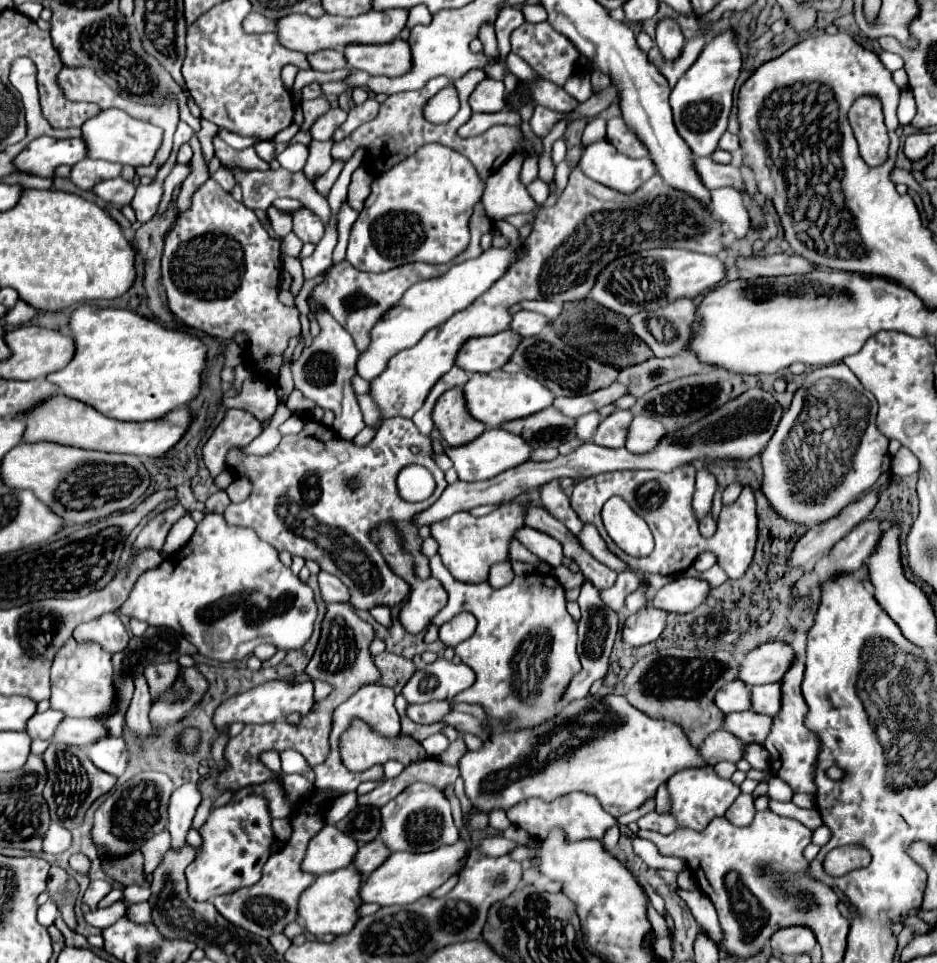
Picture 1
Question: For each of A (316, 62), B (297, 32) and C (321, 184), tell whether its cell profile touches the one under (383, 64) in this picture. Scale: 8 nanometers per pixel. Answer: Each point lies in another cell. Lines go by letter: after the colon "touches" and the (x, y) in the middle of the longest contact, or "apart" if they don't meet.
A: touches (345, 58)
B: touches (370, 44)
C: apart

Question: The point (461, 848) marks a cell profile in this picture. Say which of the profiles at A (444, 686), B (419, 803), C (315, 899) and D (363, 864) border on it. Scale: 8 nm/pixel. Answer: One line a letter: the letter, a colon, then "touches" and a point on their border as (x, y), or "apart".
A: apart
B: touches (427, 851)
C: touches (359, 891)
D: touches (380, 864)

